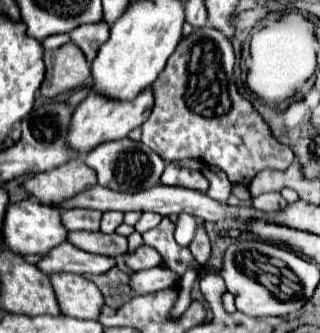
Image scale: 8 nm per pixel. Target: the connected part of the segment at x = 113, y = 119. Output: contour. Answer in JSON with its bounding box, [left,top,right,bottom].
[67,89,153,155]

